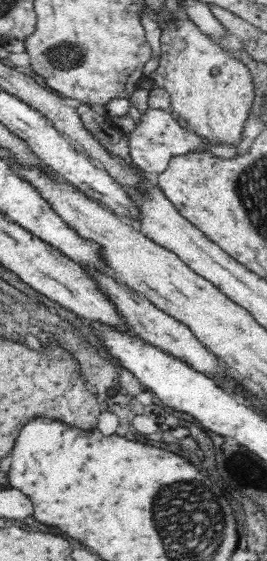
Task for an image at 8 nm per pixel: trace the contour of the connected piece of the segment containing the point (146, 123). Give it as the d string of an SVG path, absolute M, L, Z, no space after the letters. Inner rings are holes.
M147 108L141 114L140 122L135 126L134 131L127 134L131 159L137 167L144 172L148 171L148 173L162 173L174 156L202 152L206 147L213 145L208 138L197 135L190 128L182 127L178 120L172 116L171 111L164 109Z

